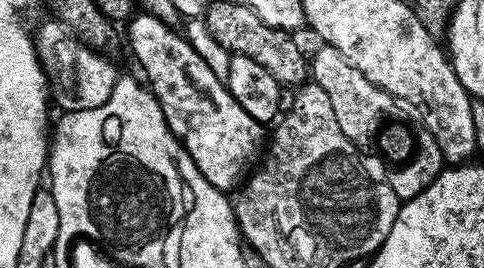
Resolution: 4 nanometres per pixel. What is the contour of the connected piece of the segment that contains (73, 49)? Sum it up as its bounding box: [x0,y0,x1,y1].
[35,17,119,112]

